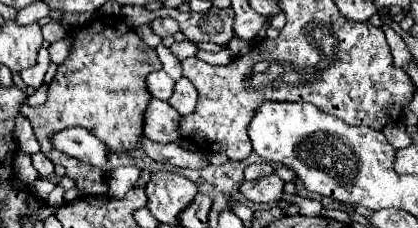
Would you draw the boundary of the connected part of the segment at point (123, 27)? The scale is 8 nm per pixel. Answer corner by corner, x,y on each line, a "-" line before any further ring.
97,17
87,25
71,29
71,33
71,51
57,67
47,91
47,101
37,107
21,105
19,113
31,123
43,155
53,163
63,165
67,169
65,175
77,183
79,191
87,195
107,195
109,187
105,175
63,151
55,151
51,135
67,127
83,127
117,153
135,149
143,135
143,111
151,101
145,77
151,71
161,69
161,61
155,49
145,45
145,41
121,17

